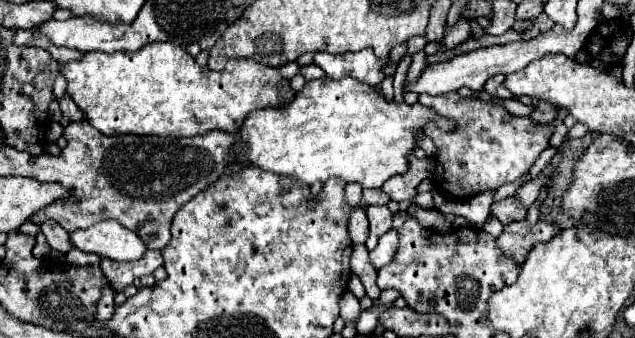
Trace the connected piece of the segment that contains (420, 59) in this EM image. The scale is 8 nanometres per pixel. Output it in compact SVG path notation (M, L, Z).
M425 52L413 54L411 64L409 64L409 70L407 70L405 84L416 81L419 78L421 71L425 70L425 66L427 66L427 54L425 54Z

